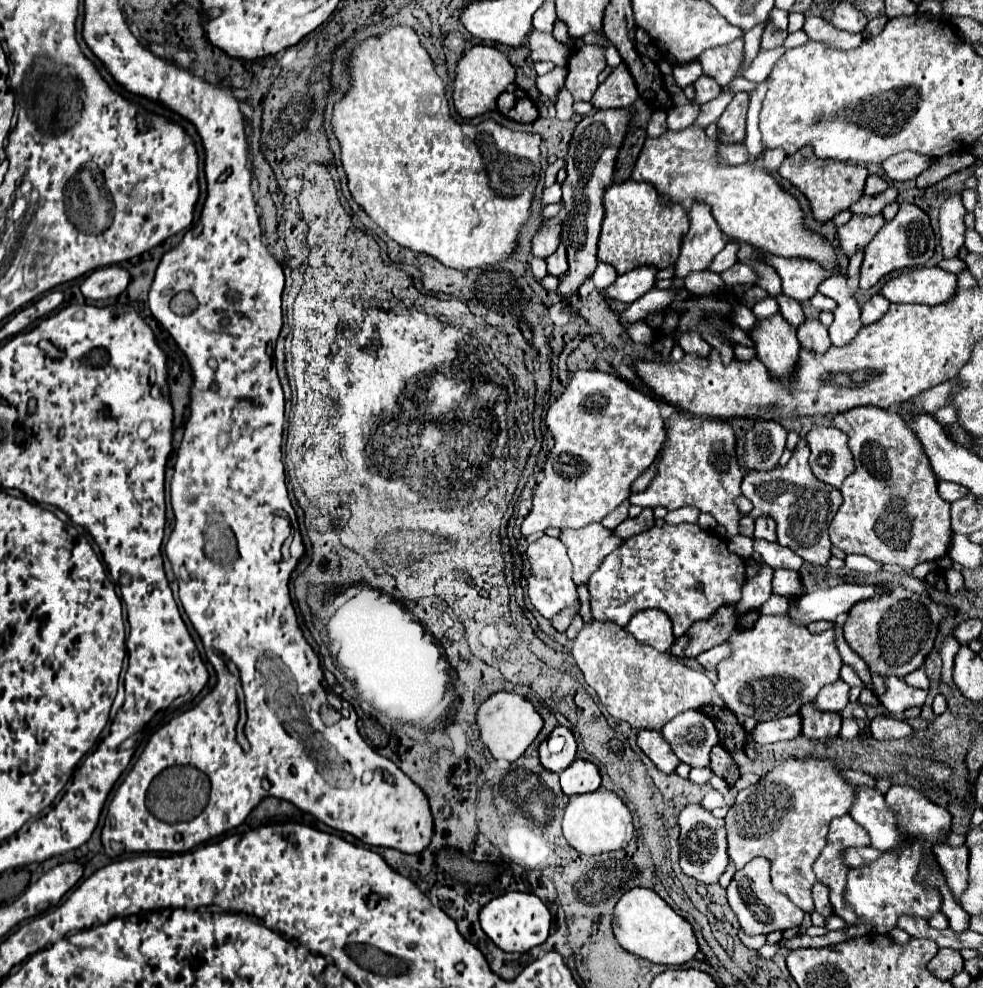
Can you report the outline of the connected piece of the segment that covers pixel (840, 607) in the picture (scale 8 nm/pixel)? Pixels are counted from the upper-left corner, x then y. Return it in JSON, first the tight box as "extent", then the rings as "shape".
{"extent":[788,585,890,625],"shape":[[[836,585],[802,595],[796,605],[790,605],[788,615],[798,625],[808,625],[820,619],[834,621],[838,615],[848,613],[854,603],[884,593],[890,593],[890,589],[884,585]]]}

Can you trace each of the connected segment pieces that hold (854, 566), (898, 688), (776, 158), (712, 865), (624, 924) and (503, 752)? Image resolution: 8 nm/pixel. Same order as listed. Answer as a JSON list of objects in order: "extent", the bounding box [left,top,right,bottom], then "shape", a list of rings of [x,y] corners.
[{"extent":[846,555,882,573],"shape":[[[846,555],[846,567],[852,571],[860,571],[860,573],[880,573],[882,571],[882,563],[876,563],[874,559],[868,559],[866,555]]]},{"extent":[880,677,926,713],"shape":[[[886,677],[886,687],[888,691],[880,701],[890,713],[904,713],[910,707],[922,707],[926,701],[926,691],[914,689],[898,677]]]},{"extent":[762,149,786,171],"shape":[[[764,149],[764,153],[762,153],[762,167],[766,171],[776,171],[780,167],[780,163],[784,161],[784,157],[786,155],[780,149]]]},{"extent":[680,805,728,883],"shape":[[[686,805],[680,813],[680,867],[686,875],[702,881],[716,883],[728,865],[728,841],[724,819],[716,819],[702,805]]]},{"extent":[614,887,700,965],"shape":[[[644,887],[630,889],[616,903],[614,935],[626,951],[630,951],[638,957],[644,957],[652,963],[660,963],[660,965],[688,963],[700,951],[692,925],[682,915],[678,915],[660,895],[656,895],[652,889],[644,889]]]},{"extent":[476,691,544,763],"shape":[[[498,691],[490,699],[486,699],[480,705],[476,719],[480,727],[480,739],[490,749],[494,759],[506,759],[510,763],[524,755],[524,751],[534,743],[544,727],[544,719],[534,709],[534,705],[526,697],[508,691]]]}]

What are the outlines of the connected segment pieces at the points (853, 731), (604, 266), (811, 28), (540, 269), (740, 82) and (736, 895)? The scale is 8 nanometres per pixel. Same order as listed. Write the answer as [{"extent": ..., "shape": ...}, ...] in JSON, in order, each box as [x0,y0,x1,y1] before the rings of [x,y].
[{"extent":[840,719,858,741],"shape":[[[844,719],[842,721],[842,731],[840,731],[840,739],[842,741],[850,741],[850,739],[854,739],[856,735],[858,735],[858,723],[854,721],[854,719]]]},{"extent":[592,263,618,295],"shape":[[[598,263],[596,271],[594,271],[594,275],[592,275],[592,281],[594,281],[594,285],[596,285],[598,293],[600,293],[600,295],[604,295],[604,293],[606,293],[606,289],[610,287],[610,283],[612,283],[616,277],[618,277],[618,275],[616,275],[616,271],[614,271],[608,263]]]},{"extent":[802,17,862,51],"shape":[[[808,17],[802,29],[806,33],[810,33],[812,41],[826,43],[832,49],[838,49],[838,51],[850,51],[850,49],[856,49],[862,43],[862,35],[852,35],[852,33],[840,31],[838,27],[834,27],[824,17]]]},{"extent":[530,257,548,281],"shape":[[[534,257],[534,259],[532,259],[532,263],[530,263],[530,271],[532,271],[532,275],[534,275],[534,279],[536,279],[536,281],[542,281],[542,279],[548,275],[546,261],[544,261],[544,259]]]},{"extent":[722,77,756,93],"shape":[[[737,77],[732,80],[728,85],[722,88],[722,92],[724,91],[748,91],[748,93],[752,93],[756,89],[756,83],[752,83],[752,81],[748,81],[748,79],[744,79],[744,77]]]},{"extent":[726,857,804,935],"shape":[[[756,857],[746,863],[740,871],[736,871],[732,883],[726,889],[728,903],[732,911],[738,915],[738,921],[746,935],[768,935],[770,931],[786,931],[798,927],[804,919],[804,911],[798,909],[786,895],[774,891],[770,879],[770,863],[764,857]]]}]

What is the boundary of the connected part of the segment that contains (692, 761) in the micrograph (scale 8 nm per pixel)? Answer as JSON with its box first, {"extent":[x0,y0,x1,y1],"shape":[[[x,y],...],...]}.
{"extent":[662,711,720,767],"shape":[[[684,711],[676,715],[664,725],[662,735],[678,759],[692,767],[708,767],[710,749],[720,741],[714,721],[704,711]]]}

